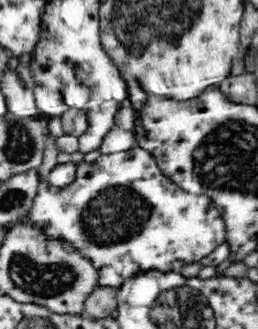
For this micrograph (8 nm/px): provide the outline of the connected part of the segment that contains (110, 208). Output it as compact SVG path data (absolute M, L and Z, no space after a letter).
M133 146L115 154L103 154L94 163L79 162L75 181L65 188L40 181L33 206L24 218L41 227L49 237L69 241L99 271L99 285L117 289L127 277L142 270L159 269L179 272L183 264L198 262L203 256L226 243L223 212L205 195L185 192L169 181L157 168L147 150Z

